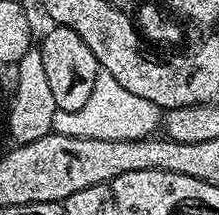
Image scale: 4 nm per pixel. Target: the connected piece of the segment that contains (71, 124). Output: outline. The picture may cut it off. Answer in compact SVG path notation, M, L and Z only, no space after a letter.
M98 72L96 87L92 87L92 95L88 103L80 107L80 111L64 111L59 109L54 116L53 132L60 135L72 135L80 139L112 139L113 141L139 141L142 137L155 134L164 121L164 110L156 103L148 103L140 95L132 95L112 75Z

